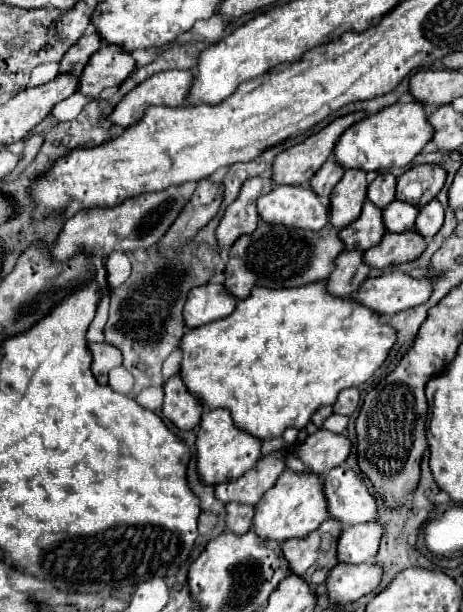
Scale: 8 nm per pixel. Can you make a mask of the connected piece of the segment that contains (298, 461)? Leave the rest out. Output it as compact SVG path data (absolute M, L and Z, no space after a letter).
M320 428L316 434L310 434L304 444L298 444L290 450L286 466L294 472L326 474L346 462L350 448L352 442L344 434L334 434Z

